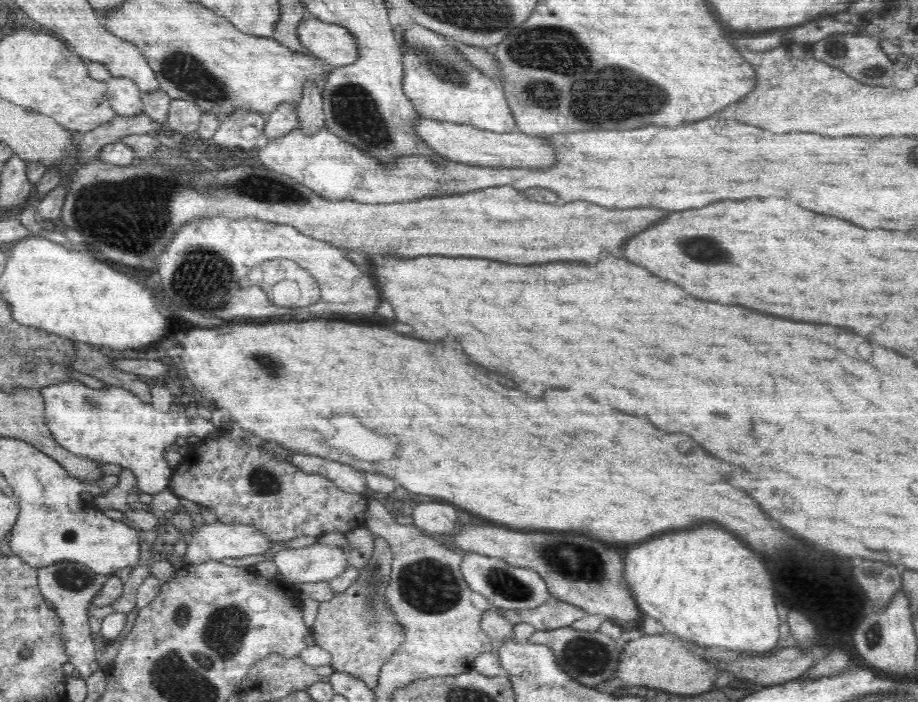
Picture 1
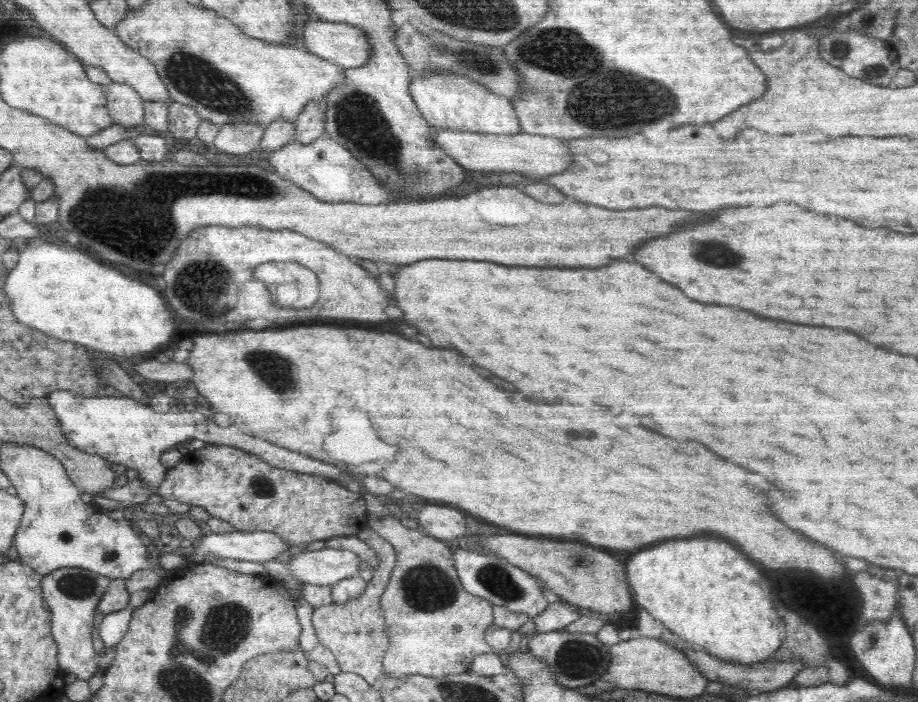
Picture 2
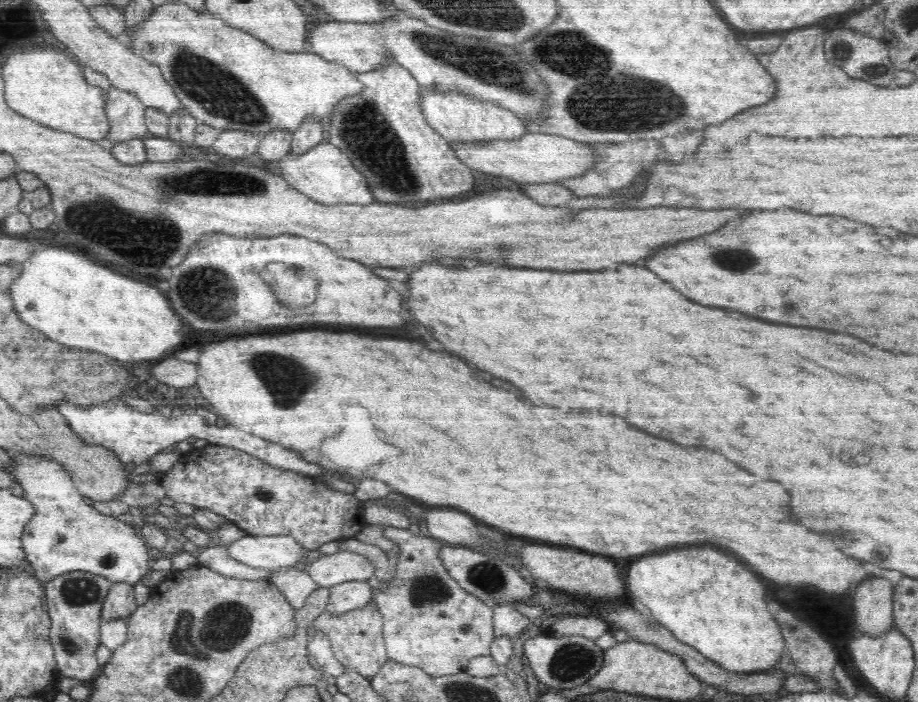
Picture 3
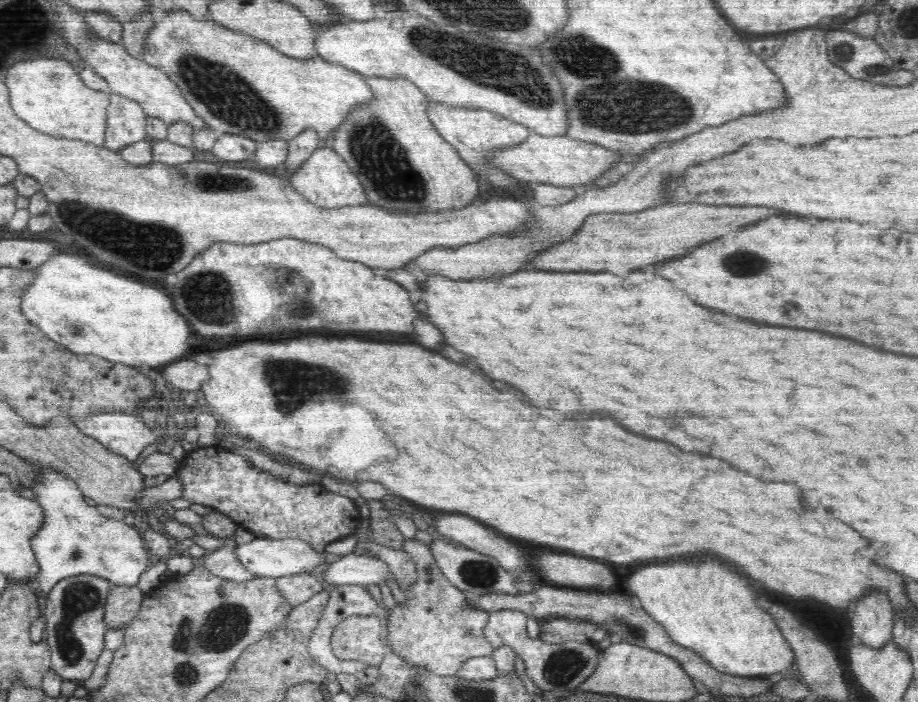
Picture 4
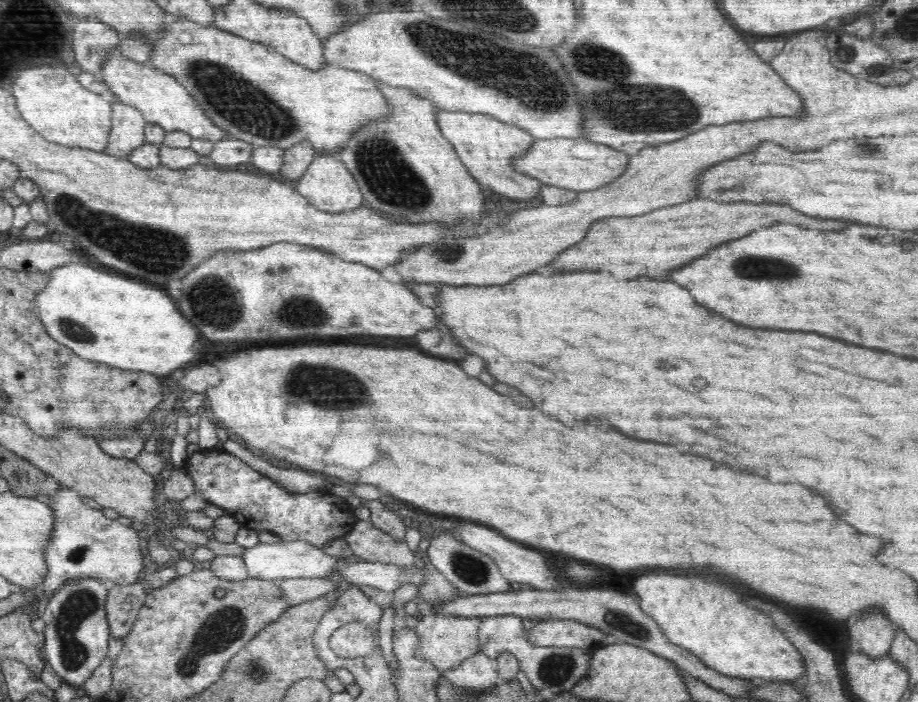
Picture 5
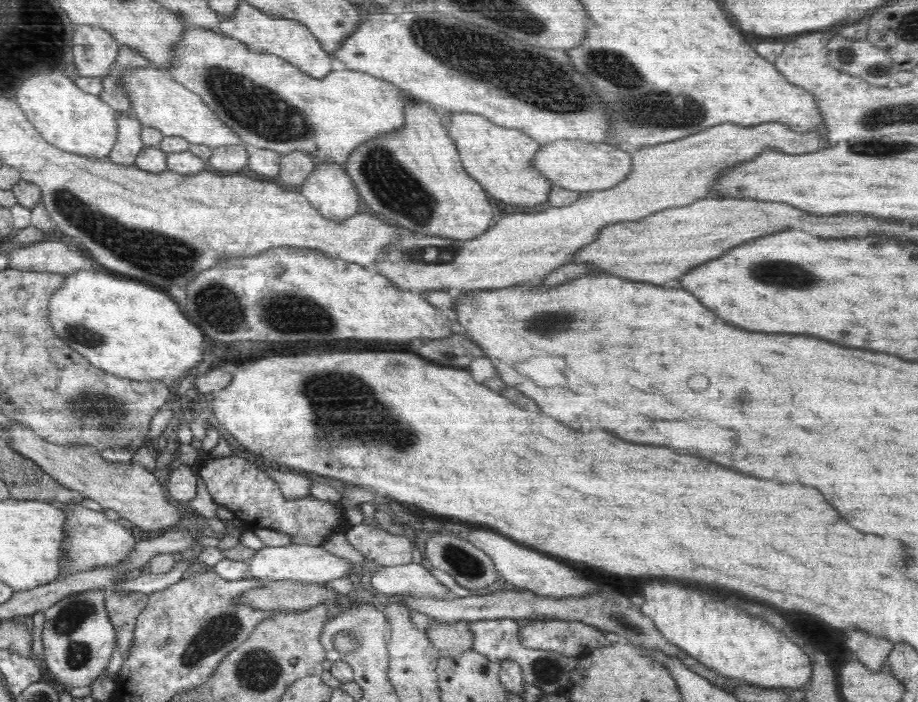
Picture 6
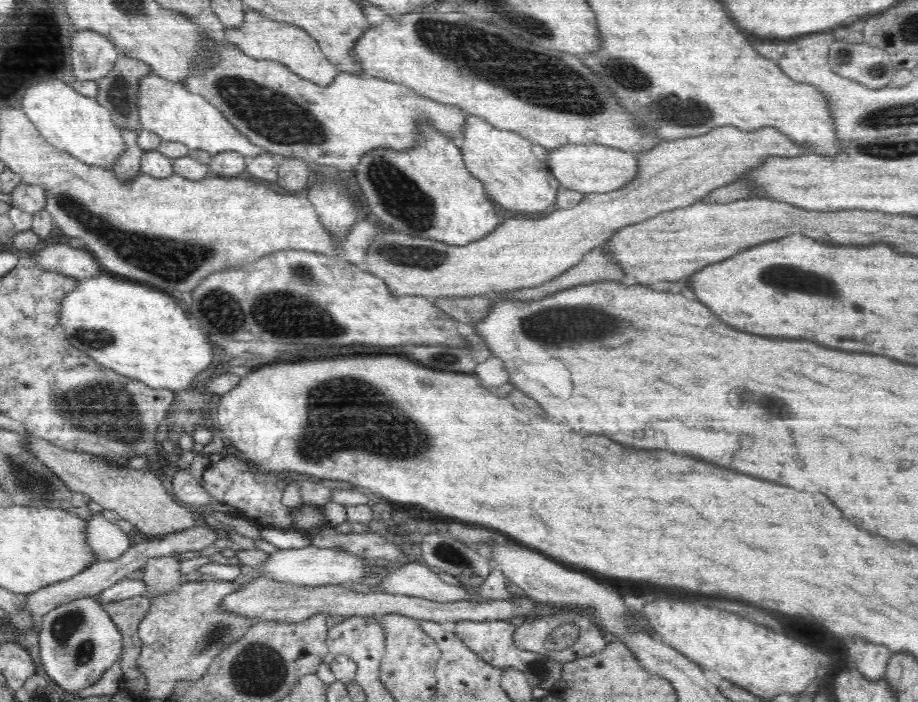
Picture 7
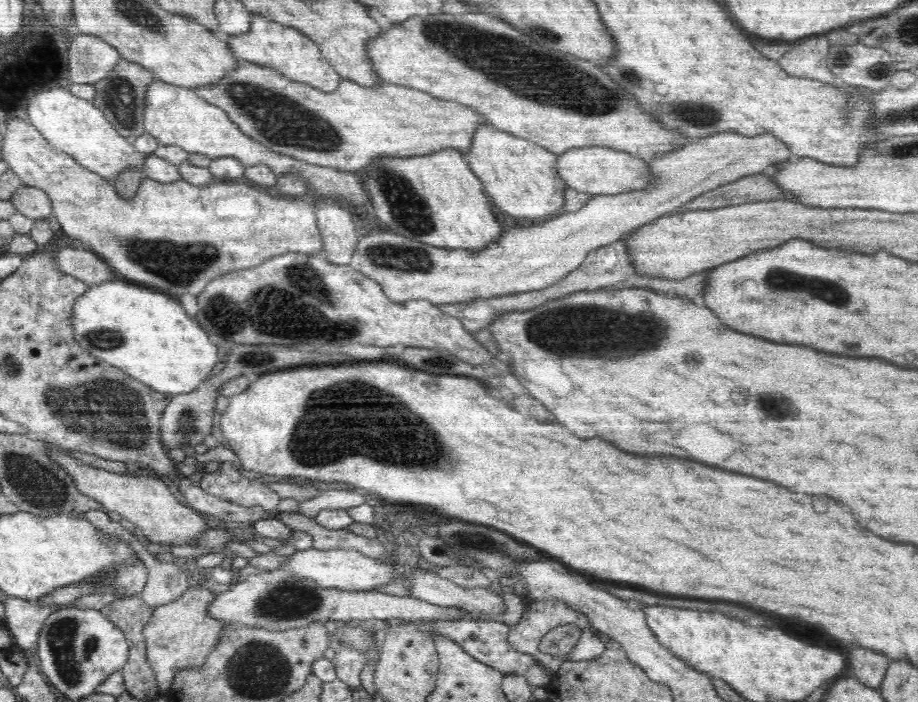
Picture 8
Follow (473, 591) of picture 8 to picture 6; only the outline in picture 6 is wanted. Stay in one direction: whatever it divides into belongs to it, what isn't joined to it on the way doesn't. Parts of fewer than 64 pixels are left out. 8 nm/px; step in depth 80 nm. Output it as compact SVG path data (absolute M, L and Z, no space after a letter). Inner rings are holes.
M421 564L378 567L376 571L359 572L369 580L371 586L381 594L400 595L414 593L416 596L432 596L440 599L452 598L448 587L442 585Z

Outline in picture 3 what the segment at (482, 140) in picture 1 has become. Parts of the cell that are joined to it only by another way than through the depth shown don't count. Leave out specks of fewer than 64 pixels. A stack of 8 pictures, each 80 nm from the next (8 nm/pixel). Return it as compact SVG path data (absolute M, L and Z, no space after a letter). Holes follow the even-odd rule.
M527 132L516 140L491 141L450 141L448 145L456 152L456 157L472 170L494 176L504 176L524 182L549 183L580 178L584 172L592 170L592 165L598 162L598 157L586 144L569 138L560 138L554 134L538 134Z

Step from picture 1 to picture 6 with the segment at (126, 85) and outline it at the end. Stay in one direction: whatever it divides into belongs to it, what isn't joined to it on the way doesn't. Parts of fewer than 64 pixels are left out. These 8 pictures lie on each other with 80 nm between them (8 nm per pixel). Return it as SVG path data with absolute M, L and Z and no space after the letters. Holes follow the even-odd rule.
M120 113L116 117L117 139L108 159L121 166L134 166L145 145L141 139L142 123L132 113Z

